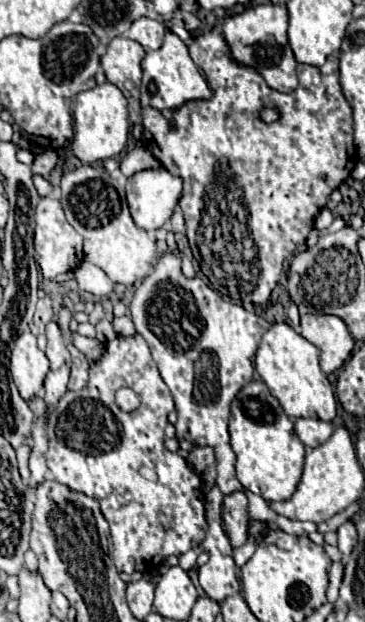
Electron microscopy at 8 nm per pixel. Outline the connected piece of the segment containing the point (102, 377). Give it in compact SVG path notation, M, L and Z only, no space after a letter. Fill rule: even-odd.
M135 333L131 337L115 337L105 343L105 353L99 357L99 361L91 363L89 369L89 383L81 391L67 391L55 411L49 415L47 423L47 437L49 437L49 449L45 453L47 467L53 473L55 481L61 485L67 485L73 491L85 493L99 501L101 513L105 515L109 527L111 527L111 541L113 551L111 559L117 567L117 571L133 573L141 571L147 573L149 565L159 567L169 555L183 555L189 549L197 547L205 533L207 533L207 521L205 521L205 491L201 477L187 465L187 461L179 453L171 453L163 441L165 441L165 425L167 415L175 411L173 397L163 383L155 361L151 359L149 347L145 339ZM121 387L129 387L141 397L139 409L125 413L119 411L115 405L115 391Z

